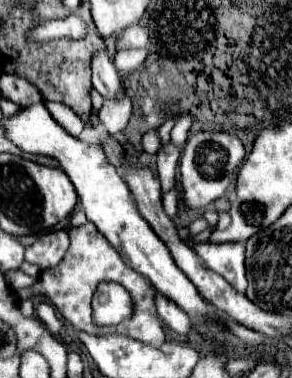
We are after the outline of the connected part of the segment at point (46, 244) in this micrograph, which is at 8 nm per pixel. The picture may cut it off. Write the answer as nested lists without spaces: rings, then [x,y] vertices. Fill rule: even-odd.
[[[56,230],[56,232],[46,232],[40,236],[34,244],[30,244],[24,252],[24,260],[30,264],[36,264],[40,270],[58,266],[70,246],[68,232],[66,230]]]

